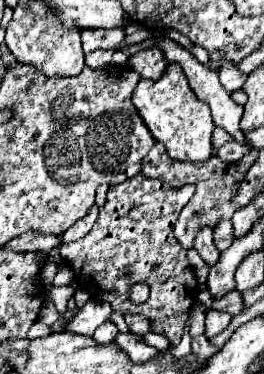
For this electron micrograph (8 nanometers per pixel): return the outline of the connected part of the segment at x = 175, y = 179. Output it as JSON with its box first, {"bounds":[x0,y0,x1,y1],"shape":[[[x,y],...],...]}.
{"bounds":[142,142,244,250],"shape":[[[156,142],[154,148],[142,160],[142,174],[148,178],[160,178],[174,188],[180,188],[184,184],[196,184],[196,194],[188,204],[188,210],[190,210],[188,214],[192,214],[192,216],[180,216],[176,222],[176,228],[174,228],[174,236],[180,240],[184,250],[194,248],[194,238],[196,238],[198,230],[202,230],[206,226],[214,228],[220,220],[232,218],[232,214],[236,212],[236,208],[232,208],[232,196],[236,196],[236,192],[244,180],[244,176],[236,168],[236,164],[228,164],[228,162],[220,160],[216,154],[212,154],[204,164],[184,164],[180,160],[172,160],[166,154],[164,144],[160,144],[160,142]]]}

